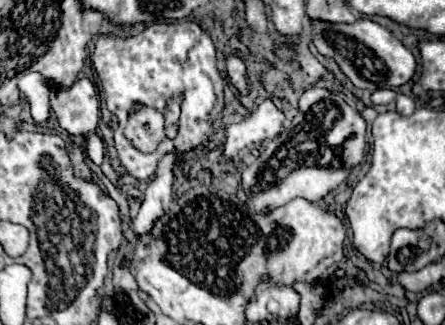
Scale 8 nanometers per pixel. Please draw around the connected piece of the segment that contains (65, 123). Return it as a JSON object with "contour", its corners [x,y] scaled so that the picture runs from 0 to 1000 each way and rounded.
{"contour":[[[182,237],[155,274],[115,280],[115,329],[133,366],[137,397],[164,422],[191,422],[200,489],[213,508],[227,508],[236,452],[231,428],[218,415],[222,305],[213,262],[196,237]]]}

